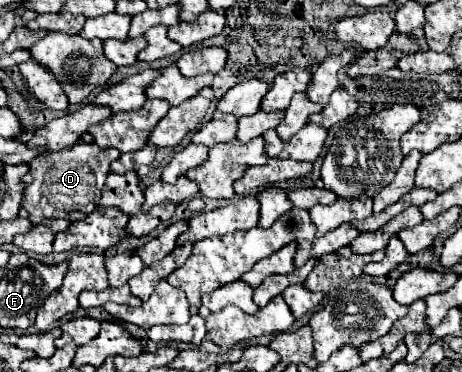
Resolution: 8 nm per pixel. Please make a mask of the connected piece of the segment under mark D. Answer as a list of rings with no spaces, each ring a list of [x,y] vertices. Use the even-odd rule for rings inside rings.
[[[77,142],[59,152],[43,152],[31,160],[29,172],[23,176],[25,196],[19,218],[39,224],[45,218],[65,218],[69,222],[83,220],[99,206],[101,188],[109,174],[109,164],[119,158],[117,148],[99,148],[95,142]]]

